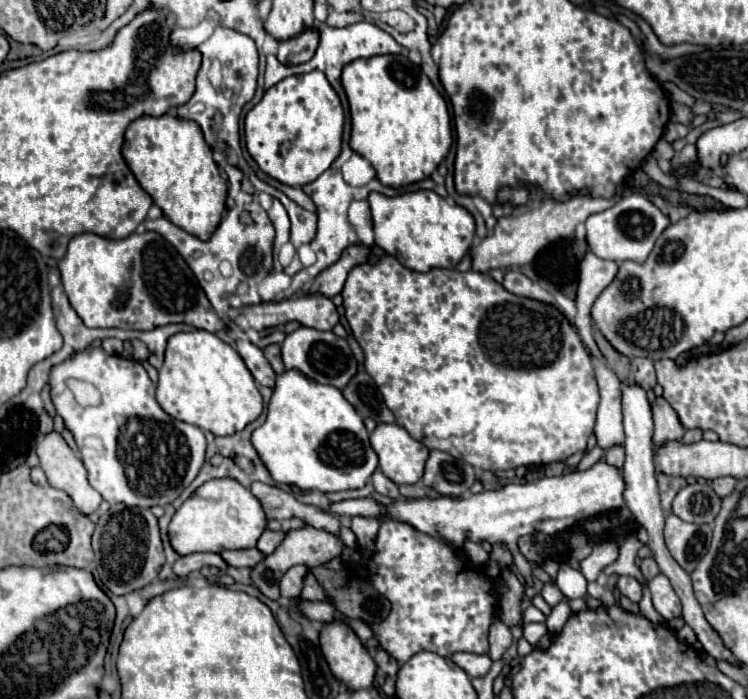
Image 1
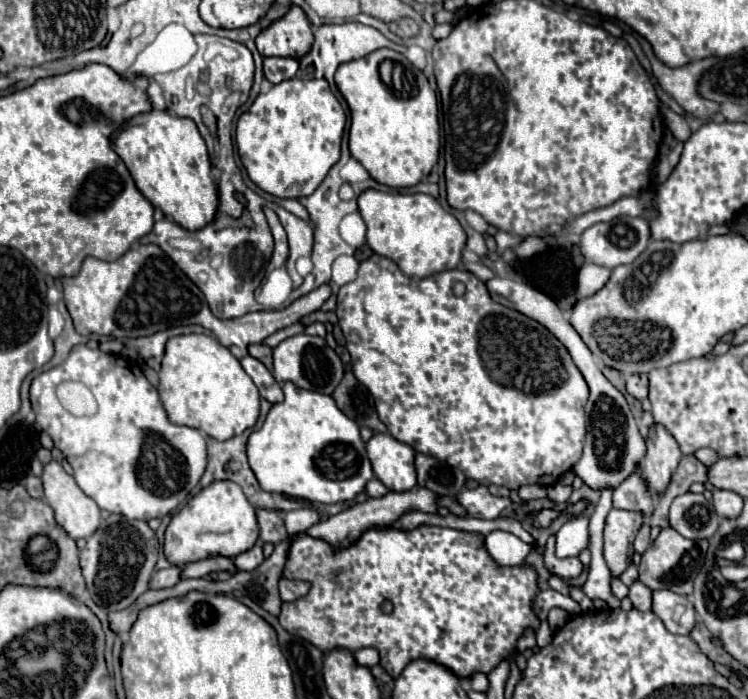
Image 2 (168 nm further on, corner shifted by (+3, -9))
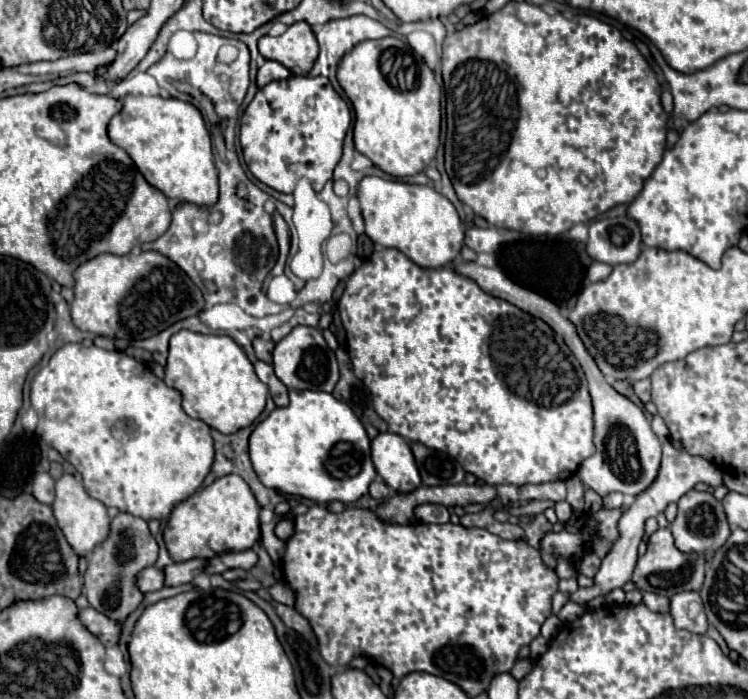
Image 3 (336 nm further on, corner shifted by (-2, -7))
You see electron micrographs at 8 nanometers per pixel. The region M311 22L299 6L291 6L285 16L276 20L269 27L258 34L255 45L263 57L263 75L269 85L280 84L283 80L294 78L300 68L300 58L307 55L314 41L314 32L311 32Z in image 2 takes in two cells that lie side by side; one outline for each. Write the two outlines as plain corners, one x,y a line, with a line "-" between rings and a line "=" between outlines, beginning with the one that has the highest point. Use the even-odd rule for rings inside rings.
291,6
285,16
258,34
255,45
264,57
293,58
300,61
311,50
314,32
299,6
=
263,57
263,75
269,85
294,78
299,68
300,61
293,58

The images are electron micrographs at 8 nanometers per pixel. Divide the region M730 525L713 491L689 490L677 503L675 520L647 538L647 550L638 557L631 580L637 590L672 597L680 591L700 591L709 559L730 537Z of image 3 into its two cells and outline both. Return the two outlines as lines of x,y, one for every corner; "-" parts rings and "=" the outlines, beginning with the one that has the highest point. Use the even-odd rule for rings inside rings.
689,490
677,503
675,520
669,523
669,528
674,535
676,547
682,552
701,552
710,559
730,537
730,525
722,507
721,501
713,496
713,491
=
659,527
654,534
647,538
647,550
638,557
631,580
637,590
655,592
657,595
672,597
680,591
700,591
704,582
704,572
709,562
707,556
701,552
685,553
676,547
674,535
669,527

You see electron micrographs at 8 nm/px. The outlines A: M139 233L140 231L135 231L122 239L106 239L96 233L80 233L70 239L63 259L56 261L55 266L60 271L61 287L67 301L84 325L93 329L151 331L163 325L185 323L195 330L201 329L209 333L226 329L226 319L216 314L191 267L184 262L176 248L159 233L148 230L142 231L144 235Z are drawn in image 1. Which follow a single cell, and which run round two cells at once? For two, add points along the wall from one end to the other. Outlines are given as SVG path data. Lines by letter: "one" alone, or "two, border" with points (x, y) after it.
A: one

